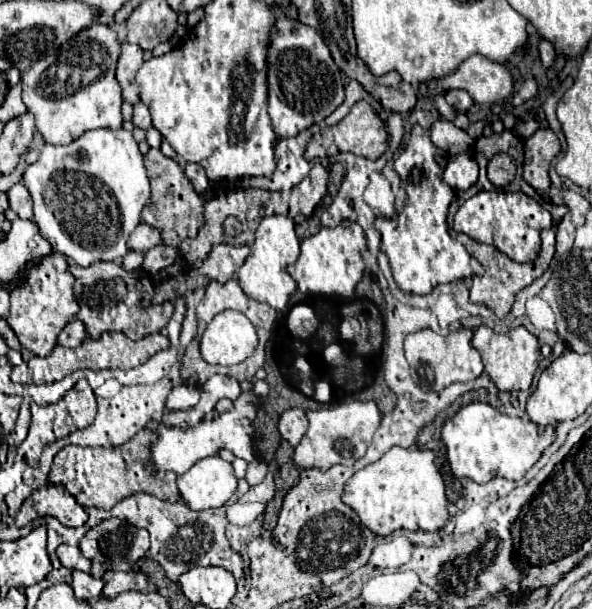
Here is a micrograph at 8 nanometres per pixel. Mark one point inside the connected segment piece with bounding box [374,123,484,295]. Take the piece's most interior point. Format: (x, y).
(422, 254)

